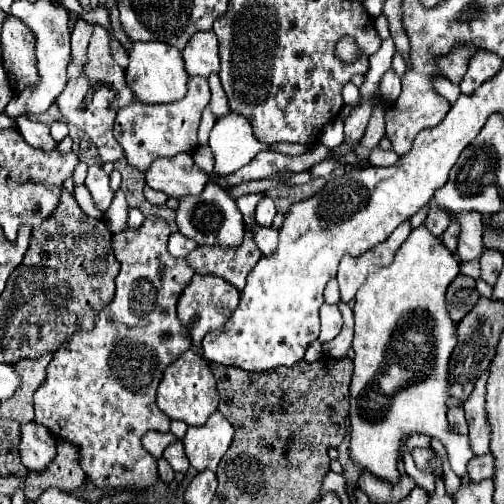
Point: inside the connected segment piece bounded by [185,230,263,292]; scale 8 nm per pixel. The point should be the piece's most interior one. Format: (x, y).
(233, 264)

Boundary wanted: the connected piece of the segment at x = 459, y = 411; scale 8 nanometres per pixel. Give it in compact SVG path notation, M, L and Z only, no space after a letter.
M457 406L457 408L451 408L447 412L447 418L449 418L449 424L455 432L459 434L467 434L467 422L465 422L465 414L463 414L463 408Z

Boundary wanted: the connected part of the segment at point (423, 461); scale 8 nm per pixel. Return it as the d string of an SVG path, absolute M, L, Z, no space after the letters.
M415 448L411 454L413 454L413 460L417 462L419 468L423 468L423 470L429 468L429 460L433 458L433 450L431 448Z

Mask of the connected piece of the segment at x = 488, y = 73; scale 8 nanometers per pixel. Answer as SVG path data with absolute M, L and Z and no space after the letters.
M479 50L475 54L475 58L471 58L469 70L467 70L463 82L459 84L461 92L471 96L481 84L491 80L501 70L501 66L503 66L503 60L497 54L487 52L487 50Z

